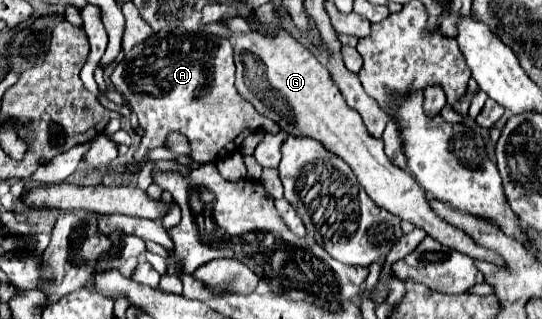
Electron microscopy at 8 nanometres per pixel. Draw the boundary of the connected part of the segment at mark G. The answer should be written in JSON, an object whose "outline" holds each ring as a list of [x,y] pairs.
{"outline":[[[273,29],[273,37],[263,37],[261,33],[249,33],[249,41],[235,41],[235,65],[237,65],[237,79],[235,79],[235,87],[237,91],[267,119],[271,119],[273,123],[277,123],[281,127],[281,131],[285,131],[287,135],[309,135],[311,139],[317,139],[327,151],[331,151],[333,155],[341,157],[355,173],[357,181],[363,185],[363,189],[367,191],[367,195],[383,209],[391,211],[393,215],[397,215],[403,221],[413,223],[415,227],[423,229],[431,239],[443,243],[449,249],[455,249],[459,253],[465,253],[473,259],[481,259],[481,261],[489,261],[497,267],[503,267],[505,261],[501,259],[501,255],[497,255],[495,251],[489,251],[485,247],[479,247],[463,229],[449,225],[445,219],[441,219],[427,203],[425,191],[421,191],[419,183],[403,169],[395,167],[387,155],[383,153],[383,141],[371,137],[365,131],[365,125],[361,121],[361,117],[357,115],[357,111],[353,111],[351,107],[347,107],[339,87],[333,83],[327,67],[317,61],[309,49],[305,49],[297,39],[293,39],[289,33],[285,33],[283,29]]]}

